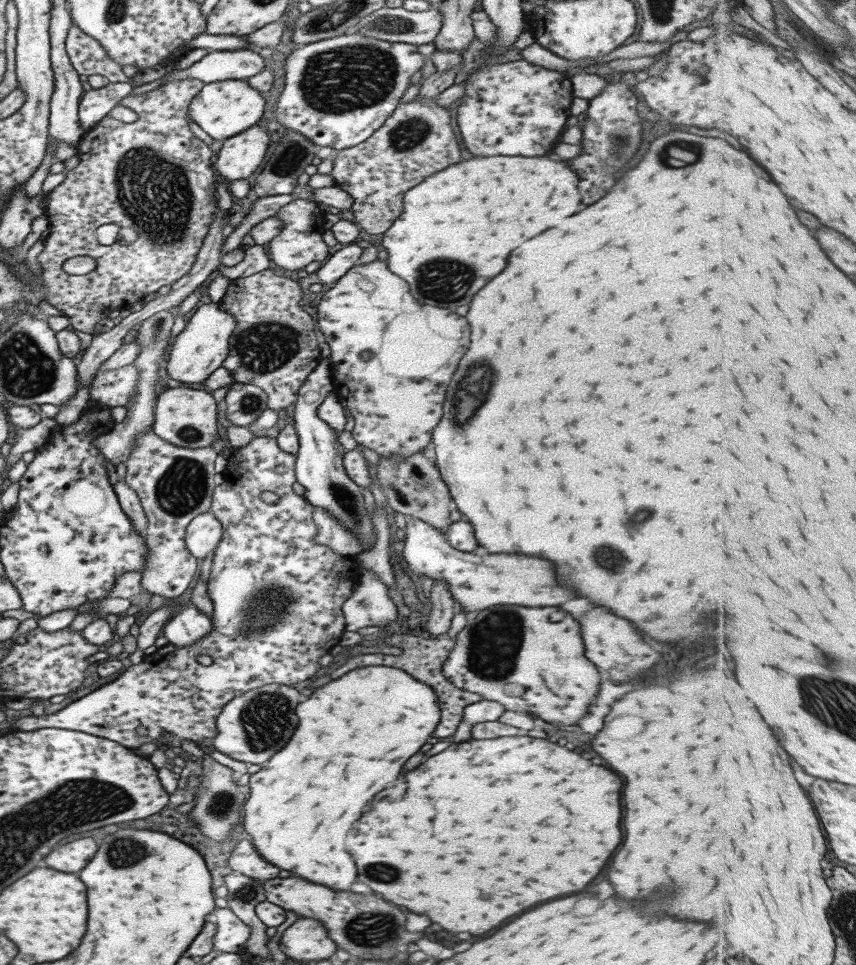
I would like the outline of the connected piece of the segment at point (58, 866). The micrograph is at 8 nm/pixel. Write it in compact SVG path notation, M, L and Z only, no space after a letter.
M92 837L78 838L50 852L38 866L54 868L58 872L80 872L90 862L94 852L96 852L96 842Z

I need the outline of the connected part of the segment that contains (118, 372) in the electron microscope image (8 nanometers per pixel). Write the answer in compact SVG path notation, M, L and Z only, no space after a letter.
M130 363L118 369L98 371L90 394L93 402L106 404L110 408L126 406L140 380L140 369Z

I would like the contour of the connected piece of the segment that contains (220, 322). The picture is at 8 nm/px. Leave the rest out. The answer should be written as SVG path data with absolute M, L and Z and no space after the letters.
M210 302L194 309L194 314L186 323L186 327L174 339L164 365L165 376L172 384L202 384L226 360L230 335L236 327L236 320L228 312L220 310L218 305L220 304Z

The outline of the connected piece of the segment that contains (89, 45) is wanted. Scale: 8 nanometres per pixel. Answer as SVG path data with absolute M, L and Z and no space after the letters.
M74 22L66 37L65 49L78 75L104 76L109 83L128 82L122 65L106 53L98 39L84 33Z

